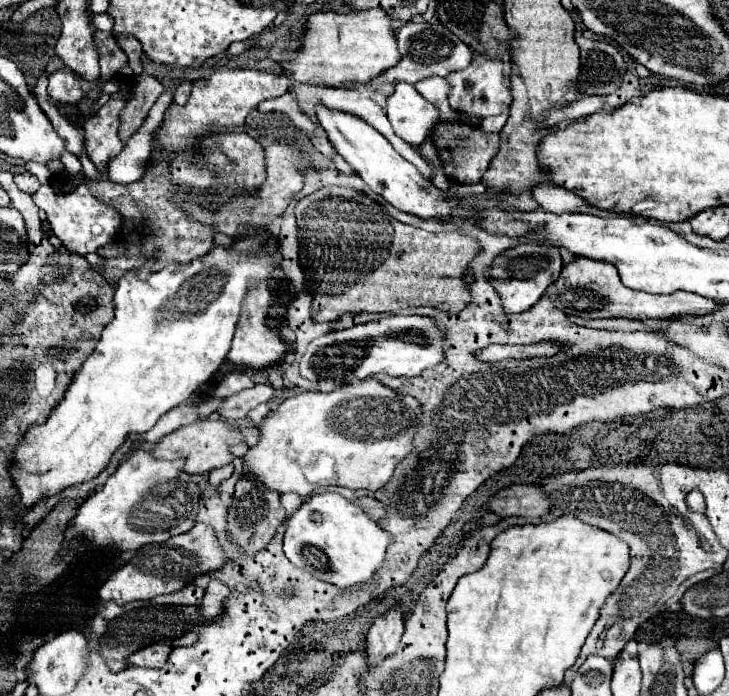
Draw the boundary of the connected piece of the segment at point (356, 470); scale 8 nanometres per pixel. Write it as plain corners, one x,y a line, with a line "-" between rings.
357,380
353,384
347,384
347,386
341,386
341,388
335,388
327,394
323,392
299,392
295,396
289,396
285,398
275,410
271,410
263,420
261,424
257,426
259,428
259,442
255,446
249,448
249,452
241,458
243,460
243,476
253,476
257,478
257,482
261,482
267,490
273,490
273,492
279,492
279,494
285,494
285,492
295,492
299,496
309,496
313,490
321,488
321,486
329,486
329,484
337,484
337,486
347,486
347,488
367,488
367,490
379,490
381,486
385,486
385,482
389,482
389,478
393,476
393,466
397,462
401,462
401,458
405,458
405,454
409,454
409,450
413,450
411,446
411,440
413,440
413,434
417,432
417,424
419,424
419,414
421,414
421,408
419,408
419,402
415,398
409,398
409,396
401,396
397,394
395,390
383,386
381,382
377,380

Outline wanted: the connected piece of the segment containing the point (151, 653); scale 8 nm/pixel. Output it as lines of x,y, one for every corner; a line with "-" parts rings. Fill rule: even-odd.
151,644
151,646
145,646
137,652
133,652
129,658
127,658
127,666
147,666
147,668
161,668
167,658
169,658
169,652
171,652
171,646
167,644

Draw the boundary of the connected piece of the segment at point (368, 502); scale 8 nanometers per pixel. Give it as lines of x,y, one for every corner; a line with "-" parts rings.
359,498
357,504
363,506
363,510
369,514
369,518
373,518
375,522
385,518
385,506
381,506
381,502
377,502
375,498

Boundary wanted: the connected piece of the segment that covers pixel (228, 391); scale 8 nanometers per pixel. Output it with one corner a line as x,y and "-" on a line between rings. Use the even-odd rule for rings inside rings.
235,370
235,372
227,374
227,376
217,384
217,388
213,390
211,396
215,396
215,398
227,398
227,396
239,392
239,390
253,388
253,386
255,386
255,384
251,382
251,378
249,378
243,370

